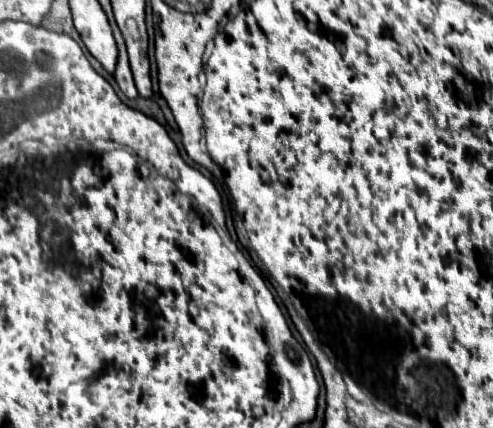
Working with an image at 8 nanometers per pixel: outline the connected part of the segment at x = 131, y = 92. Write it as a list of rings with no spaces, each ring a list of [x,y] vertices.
[[[116,33],[116,37],[118,37],[118,63],[116,63],[114,79],[116,79],[118,87],[120,87],[120,91],[122,91],[128,99],[136,99],[136,97],[138,97],[138,91],[136,91],[134,77],[132,77],[132,71],[130,71],[130,65],[128,65],[126,45],[124,45],[124,41],[120,39],[120,33]]]

